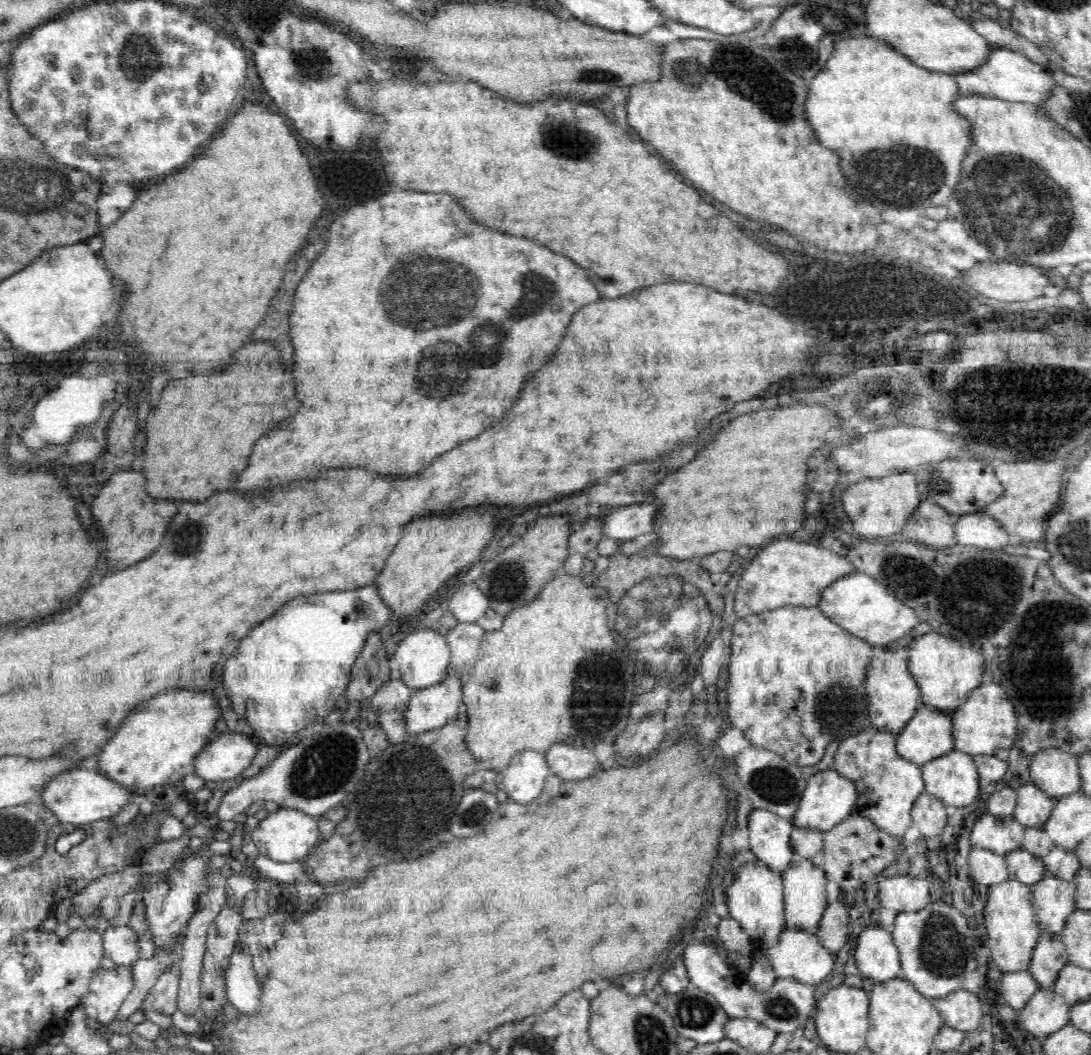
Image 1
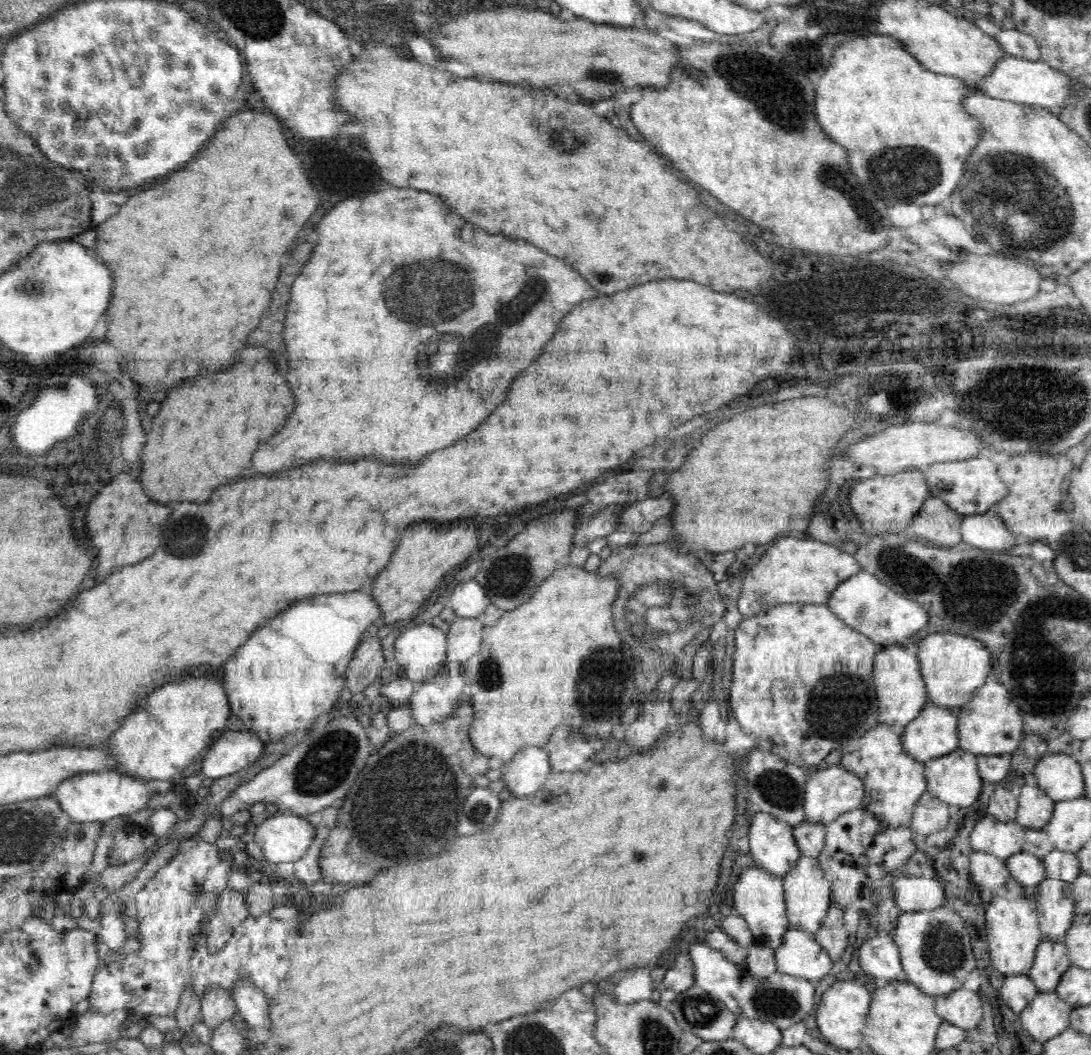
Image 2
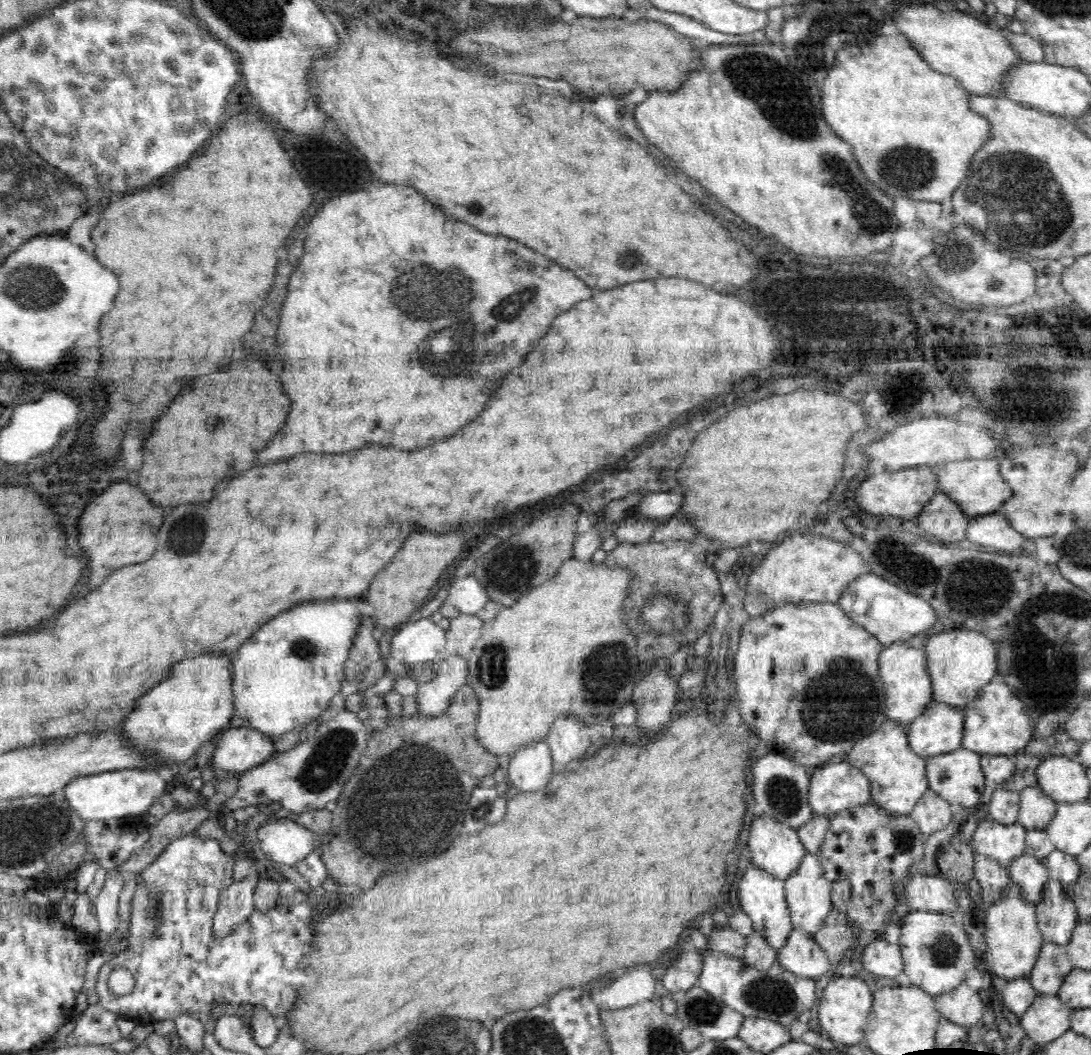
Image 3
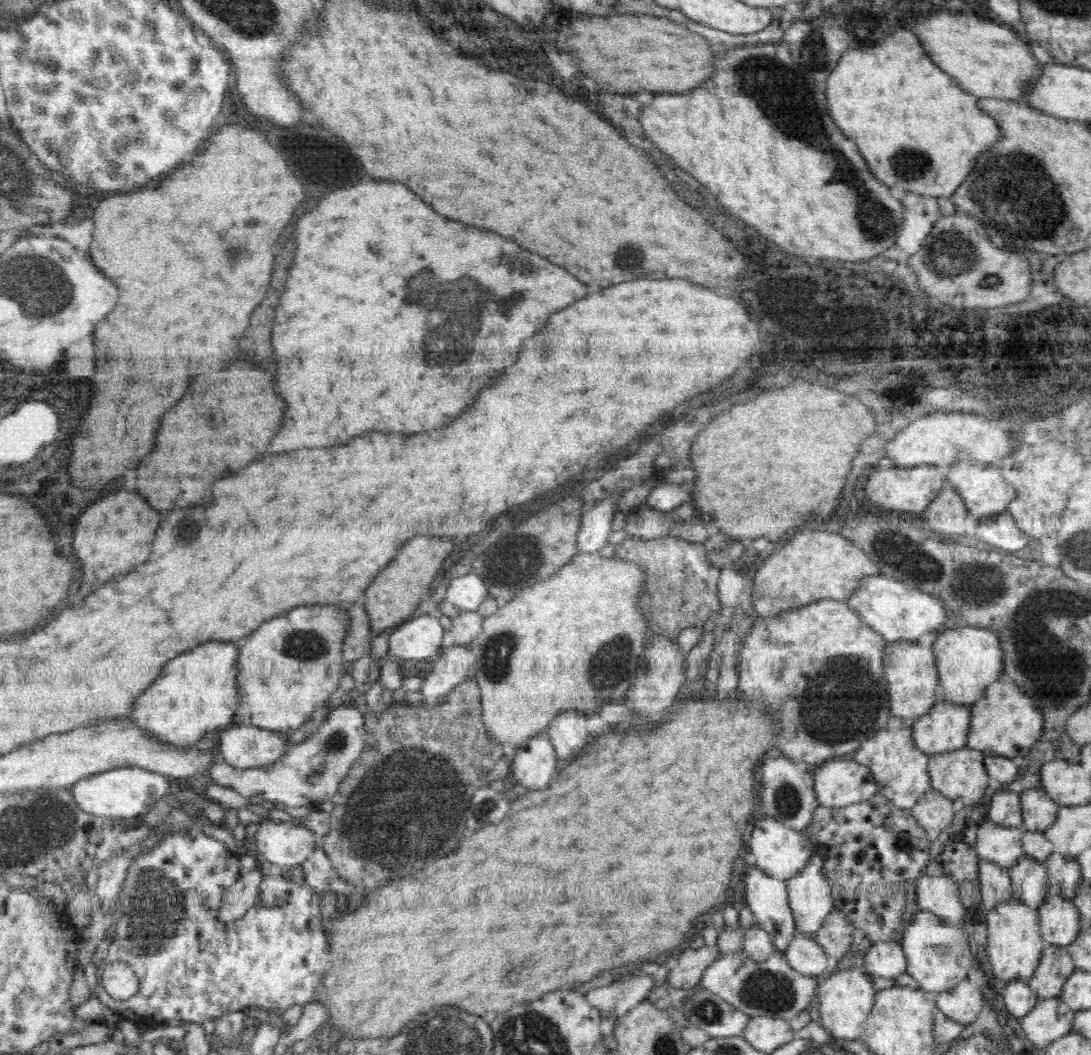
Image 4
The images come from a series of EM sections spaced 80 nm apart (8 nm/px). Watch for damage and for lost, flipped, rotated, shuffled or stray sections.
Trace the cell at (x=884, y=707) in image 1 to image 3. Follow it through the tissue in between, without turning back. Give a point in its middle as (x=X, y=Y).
(x=909, y=687)

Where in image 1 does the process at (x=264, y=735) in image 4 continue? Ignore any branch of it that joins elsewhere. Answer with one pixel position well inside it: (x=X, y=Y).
(x=231, y=754)

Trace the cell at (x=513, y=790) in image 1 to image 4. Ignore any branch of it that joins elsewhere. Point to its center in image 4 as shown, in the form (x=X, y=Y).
(x=534, y=765)

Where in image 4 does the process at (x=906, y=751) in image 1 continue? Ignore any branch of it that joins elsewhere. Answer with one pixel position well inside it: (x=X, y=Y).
(x=945, y=729)

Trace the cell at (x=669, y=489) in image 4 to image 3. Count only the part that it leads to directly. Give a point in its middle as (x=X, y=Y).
(x=664, y=505)

